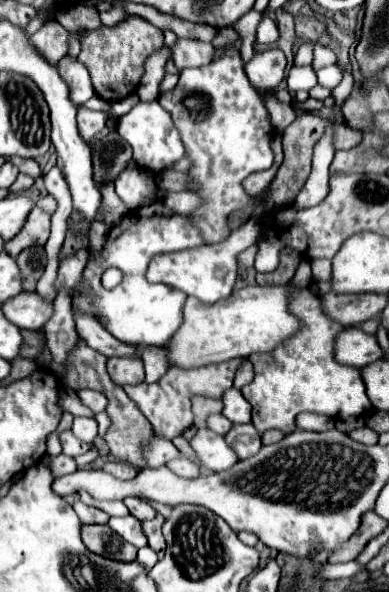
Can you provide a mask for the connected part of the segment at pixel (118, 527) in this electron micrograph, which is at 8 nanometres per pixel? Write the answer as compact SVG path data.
M126 515L126 517L110 517L108 525L128 543L132 543L134 547L144 547L146 545L146 537L142 533L142 525L136 517Z

